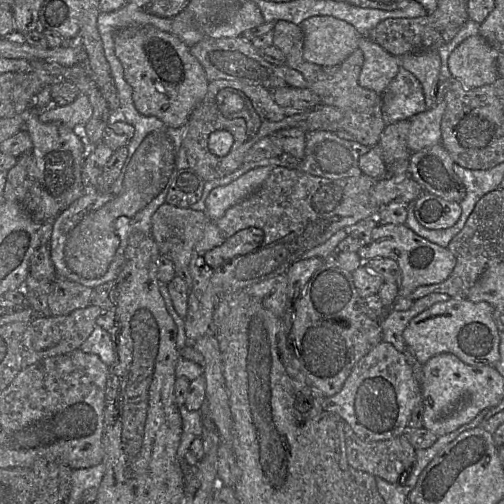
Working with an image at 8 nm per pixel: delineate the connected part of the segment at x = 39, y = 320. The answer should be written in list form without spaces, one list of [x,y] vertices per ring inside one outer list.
[[[93,305],[87,308],[77,309],[62,316],[39,316],[33,320],[24,330],[21,339],[21,369],[35,362],[57,355],[79,350],[95,329],[96,320],[102,313],[102,309]]]

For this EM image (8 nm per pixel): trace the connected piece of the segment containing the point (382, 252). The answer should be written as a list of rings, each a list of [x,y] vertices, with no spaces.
[[[378,224],[373,229],[368,243],[361,246],[356,253],[362,264],[375,258],[389,258],[396,261],[400,269],[399,297],[390,309],[398,311],[407,310],[411,306],[414,300],[411,300],[410,295],[417,287],[443,282],[456,265],[456,258],[447,247],[428,241],[405,224]]]

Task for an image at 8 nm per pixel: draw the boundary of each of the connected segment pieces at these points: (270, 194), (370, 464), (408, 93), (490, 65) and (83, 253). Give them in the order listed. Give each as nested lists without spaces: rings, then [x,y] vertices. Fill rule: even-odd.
[[[284,166],[274,167],[257,191],[230,207],[221,218],[208,219],[203,236],[195,245],[189,263],[192,289],[189,293],[187,315],[184,318],[186,345],[194,346],[198,339],[206,334],[212,334],[214,311],[223,296],[285,274],[291,265],[302,260],[304,253],[326,242],[338,230],[354,225],[361,220],[376,217],[379,208],[374,205],[374,200],[370,195],[371,188],[375,183],[376,180],[366,174],[332,180]],[[246,228],[259,228],[264,232],[263,241],[256,250],[244,256],[238,256],[222,264],[219,268],[212,268],[203,263],[203,255],[206,251],[222,245],[235,233]]]
[[[344,422],[346,453],[348,465],[356,470],[367,472],[375,478],[382,478],[389,483],[404,484],[415,461],[415,448],[408,441],[406,434],[387,440],[364,440]]]
[[[396,57],[399,71],[386,87],[382,96],[382,115],[385,124],[400,120],[410,120],[414,115],[428,110],[421,83],[401,65],[401,57]]]
[[[479,34],[465,39],[453,50],[448,67],[451,76],[468,89],[492,84],[499,77],[497,52]]]
[[[126,5],[114,12],[100,12],[97,17],[104,57],[109,64],[119,98],[118,116],[115,117],[131,124],[134,135],[126,145],[127,159],[111,189],[106,193],[86,191],[53,220],[50,257],[58,277],[91,289],[115,279],[124,263],[130,235],[134,232],[150,235],[152,216],[165,203],[178,172],[178,152],[186,125],[172,128],[154,116],[144,116],[137,111],[132,89],[125,81],[121,63],[115,55],[114,35],[121,29],[147,25],[170,33],[171,24],[172,19],[157,17],[143,8]]]

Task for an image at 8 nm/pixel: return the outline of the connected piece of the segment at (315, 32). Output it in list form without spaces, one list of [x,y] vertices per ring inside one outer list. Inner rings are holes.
[[[314,16],[300,24],[304,34],[303,58],[321,66],[336,66],[358,47],[360,34],[344,20]]]

